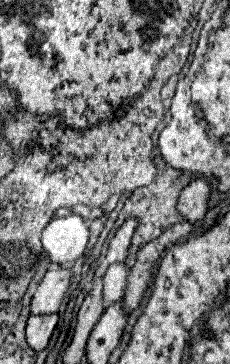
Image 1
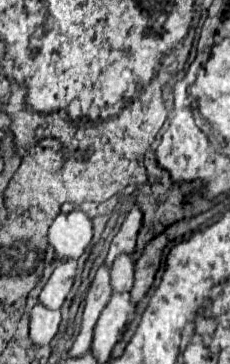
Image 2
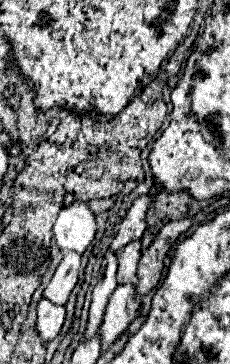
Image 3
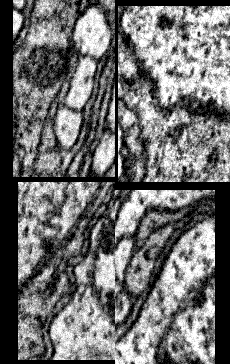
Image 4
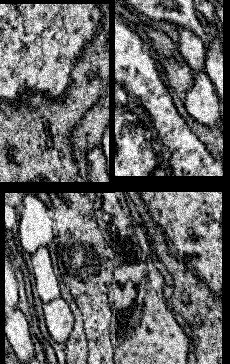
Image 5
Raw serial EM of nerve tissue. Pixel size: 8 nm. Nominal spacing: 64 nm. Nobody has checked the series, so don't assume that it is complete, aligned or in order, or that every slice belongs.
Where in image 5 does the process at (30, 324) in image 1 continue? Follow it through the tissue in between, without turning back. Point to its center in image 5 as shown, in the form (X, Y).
(59, 321)

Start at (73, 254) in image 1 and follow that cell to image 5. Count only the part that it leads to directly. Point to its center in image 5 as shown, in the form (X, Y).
(36, 228)

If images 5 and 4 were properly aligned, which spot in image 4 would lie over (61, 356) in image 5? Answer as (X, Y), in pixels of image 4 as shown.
(69, 158)

